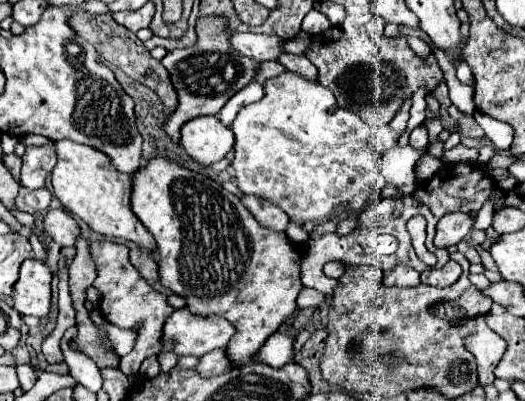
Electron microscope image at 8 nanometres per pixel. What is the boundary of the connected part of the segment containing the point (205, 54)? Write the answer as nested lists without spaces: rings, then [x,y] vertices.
[[[198,18],[198,42],[196,46],[172,50],[162,58],[162,66],[170,72],[172,86],[178,94],[178,106],[164,122],[164,132],[172,138],[174,144],[180,145],[180,128],[184,122],[196,118],[196,116],[208,116],[218,114],[220,108],[242,90],[246,84],[252,82],[252,74],[256,72],[256,64],[240,54],[236,54],[228,46],[230,34],[224,32],[224,18]]]

